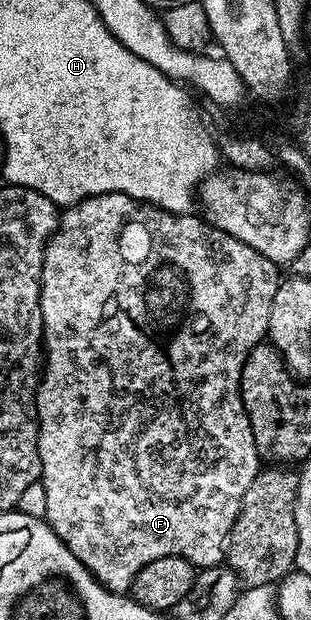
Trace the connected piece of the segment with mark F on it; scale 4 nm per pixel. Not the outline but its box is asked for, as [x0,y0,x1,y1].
[35,194,281,594]

